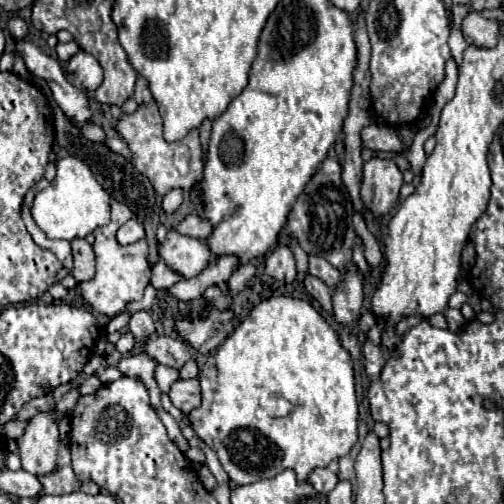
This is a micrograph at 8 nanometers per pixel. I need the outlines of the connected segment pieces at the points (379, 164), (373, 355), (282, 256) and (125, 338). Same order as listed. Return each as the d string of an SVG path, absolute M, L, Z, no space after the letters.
M372 156L364 164L364 180L362 180L362 202L376 214L388 214L398 206L398 192L402 188L402 172L392 160L382 160Z
M366 340L364 346L362 346L362 354L364 354L364 364L366 364L366 374L372 378L372 376L380 376L380 370L386 362L384 358L384 352L380 346L376 346L374 342Z
M276 246L266 258L266 274L274 280L282 280L284 284L292 284L296 280L294 254L288 246Z
M126 332L126 334L122 334L120 340L116 342L116 348L118 348L122 354L130 354L130 352L134 350L134 344L136 344L134 336L132 336L130 332Z

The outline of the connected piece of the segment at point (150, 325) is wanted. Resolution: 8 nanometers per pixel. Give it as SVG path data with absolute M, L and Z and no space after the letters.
M138 310L130 316L130 322L128 322L128 328L130 332L136 336L138 342L146 340L152 332L154 332L154 322L150 318L150 312L148 310Z

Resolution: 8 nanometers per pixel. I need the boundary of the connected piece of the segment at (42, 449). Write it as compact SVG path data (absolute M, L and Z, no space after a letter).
M56 410L38 412L34 418L30 418L24 436L18 440L22 468L34 476L44 476L56 470L60 436L54 418Z

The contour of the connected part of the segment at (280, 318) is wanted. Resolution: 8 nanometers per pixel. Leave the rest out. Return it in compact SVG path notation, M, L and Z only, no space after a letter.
M272 296L272 298L264 300L262 304L258 304L240 322L240 326L234 330L234 334L228 336L226 342L206 360L204 368L200 370L198 380L200 380L200 388L202 388L202 404L200 404L200 408L196 408L188 414L190 424L196 432L196 436L202 438L218 454L222 468L226 470L230 480L238 486L260 482L260 478L274 478L278 472L284 472L284 470L294 470L298 476L298 482L306 482L308 474L312 474L312 470L326 468L332 460L346 456L352 450L352 446L356 444L358 406L356 406L356 390L354 390L354 374L352 374L350 354L340 346L336 332L324 322L324 318L312 308L312 304L308 304L304 300L296 300L296 298L288 298L288 296Z

